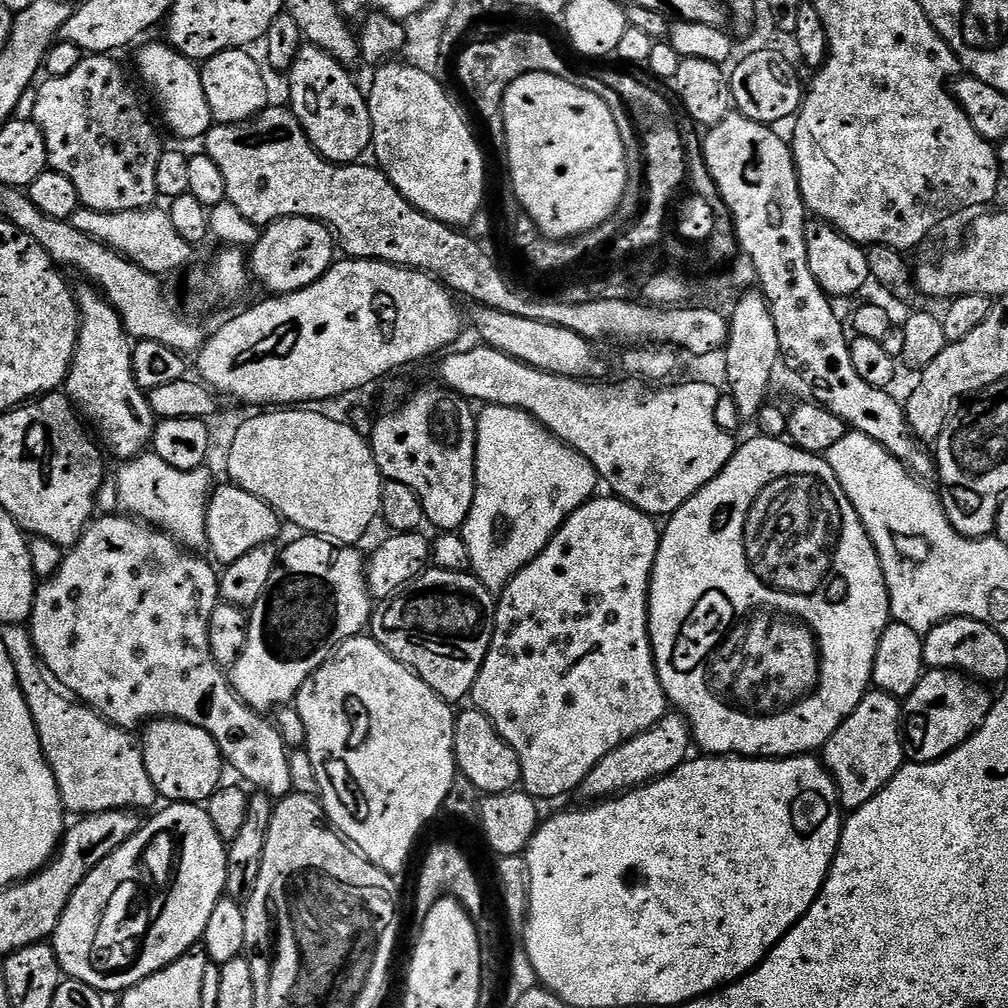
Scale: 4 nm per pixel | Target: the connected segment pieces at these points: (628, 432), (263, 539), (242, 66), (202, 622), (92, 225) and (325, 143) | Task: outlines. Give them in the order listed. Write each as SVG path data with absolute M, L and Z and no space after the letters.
M478 344L478 347L470 350L464 350L462 352L449 353L442 359L443 362L440 366L440 378L439 380L445 387L451 389L453 392L458 393L472 402L483 405L501 405L503 408L522 409L523 412L530 413L552 436L555 436L557 440L563 441L564 444L575 449L576 452L586 457L588 461L594 466L597 475L601 481L604 480L613 488L615 495L619 499L624 500L628 504L633 504L638 510L642 510L648 516L653 518L667 518L672 515L673 512L679 510L686 501L689 500L698 490L702 490L702 486L706 486L713 480L718 473L726 466L726 462L730 462L730 458L735 454L738 444L735 440L733 433L724 432L722 426L718 426L718 422L714 422L714 406L718 406L718 398L722 395L721 389L716 389L714 385L707 384L706 381L700 380L696 384L696 388L692 384L676 384L673 388L664 388L668 386L660 386L657 392L647 392L644 389L645 383L638 378L628 378L626 382L622 382L615 387L598 388L592 384L592 382L583 382L577 377L554 375L552 372L538 371L534 367L530 367L528 364L522 363L520 360L516 360L504 352L498 351L496 348L491 348L485 344Z
M224 482L221 488L220 485L213 487L212 496L208 500L206 510L207 551L212 551L211 559L217 565L233 564L238 562L238 558L242 558L242 554L250 554L250 550L263 544L272 544L275 536L280 532L280 524L282 525L280 513L266 502L262 502L262 498L254 498L254 494L242 490L236 484Z
M231 48L203 61L200 68L202 90L206 90L206 102L216 124L237 124L243 120L251 120L263 108L269 107L268 84L264 81L265 69L261 61L256 61L250 53L251 51L243 48Z
M127 514L119 515L104 517L101 515L99 518L93 519L80 535L80 541L67 549L62 566L58 566L54 575L37 587L36 597L32 603L30 631L41 664L50 673L51 679L65 693L71 694L81 704L88 705L100 716L105 716L110 723L125 730L136 730L136 727L139 729L145 722L167 718L198 726L214 738L214 742L220 748L220 755L230 765L231 771L233 768L242 779L249 780L256 790L273 798L291 796L293 790L290 782L290 762L288 761L290 750L282 742L275 723L267 715L248 707L241 700L232 688L229 673L220 667L214 654L210 654L210 614L214 614L217 604L221 603L220 578L217 569L207 559L204 561L200 554L193 554L191 551L185 550L167 532L161 532L160 529L153 528L151 524L145 524Z
M81 206L71 221L74 227L82 230L82 234L90 234L90 238L101 240L108 248L142 266L142 270L161 278L167 277L167 272L176 272L186 267L192 260L194 245L179 236L174 222L170 222L170 214L160 206L125 212L99 212Z
M305 43L294 58L292 71L287 73L288 96L292 99L290 111L298 118L309 142L318 150L323 160L337 166L355 164L360 156L372 147L372 123L367 95L356 85L349 69L326 50Z

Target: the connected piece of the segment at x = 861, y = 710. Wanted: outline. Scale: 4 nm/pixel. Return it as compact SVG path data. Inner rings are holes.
M870 690L858 702L854 714L824 743L822 763L836 783L841 809L855 810L870 802L906 763L901 701L885 692Z

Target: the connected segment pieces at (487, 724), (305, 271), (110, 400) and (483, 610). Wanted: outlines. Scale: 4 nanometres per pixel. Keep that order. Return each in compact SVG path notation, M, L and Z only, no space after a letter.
M468 706L464 713L456 716L454 750L459 775L464 776L484 796L510 792L521 787L520 759L516 751L504 741L496 728L475 706Z
M291 216L285 220L276 220L272 224L267 225L261 231L260 240L250 248L250 272L254 277L254 280L261 284L264 288L269 288L269 293L272 294L283 294L285 292L297 292L302 290L306 286L310 286L315 280L320 280L327 274L328 269L332 267L334 263L334 255L332 256L332 240L334 244L334 236L330 231L328 225L320 223L319 220L311 220L310 218L302 218L301 216Z
M95 287L76 288L76 306L80 310L80 333L78 342L74 350L72 367L68 370L66 381L66 395L77 409L88 411L88 416L92 419L91 427L100 431L99 439L112 447L112 452L117 456L117 461L130 460L134 456L139 456L152 443L152 435L158 423L158 417L152 412L152 407L148 401L145 389L138 386L134 378L132 369L132 349L133 341L124 328L122 318L118 310L112 308L112 304Z
M429 567L423 576L373 607L370 635L441 698L467 701L490 650L495 621L494 594L475 574Z

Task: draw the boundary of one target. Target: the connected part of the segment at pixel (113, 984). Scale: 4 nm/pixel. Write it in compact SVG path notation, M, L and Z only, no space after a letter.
M172 802L157 816L145 819L139 830L111 852L76 889L51 938L52 949L67 979L86 982L105 994L122 994L142 978L170 966L204 939L206 922L225 895L228 873L226 841L214 830L207 807Z

